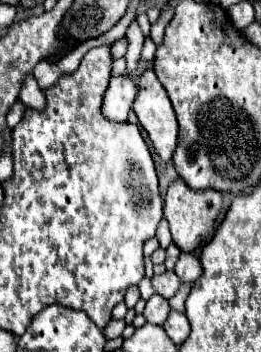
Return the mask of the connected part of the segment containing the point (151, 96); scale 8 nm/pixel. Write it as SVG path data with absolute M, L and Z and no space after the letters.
M144 72L140 76L138 96L132 108L142 128L148 132L148 138L152 140L160 160L172 160L178 138L178 122L170 98L154 72Z

